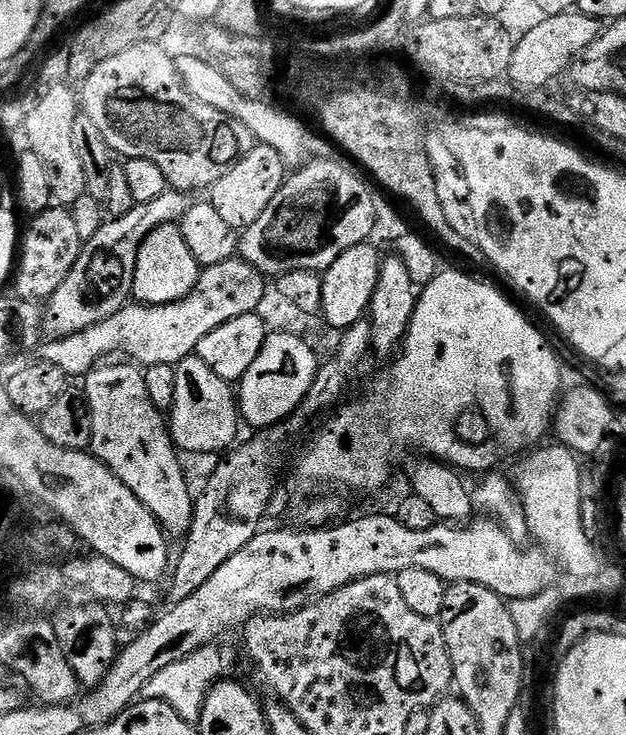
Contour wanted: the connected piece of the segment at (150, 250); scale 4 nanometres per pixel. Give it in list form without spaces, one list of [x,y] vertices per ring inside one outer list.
[[[163,224],[145,238],[138,250],[138,266],[132,283],[132,296],[142,304],[153,302],[169,304],[181,300],[194,290],[201,271],[202,265],[190,252],[181,229],[176,224]]]

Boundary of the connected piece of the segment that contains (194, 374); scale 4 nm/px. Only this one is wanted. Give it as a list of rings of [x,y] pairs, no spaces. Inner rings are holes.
[[[197,354],[187,356],[175,365],[175,370],[174,406],[170,410],[172,443],[181,453],[197,452],[200,456],[208,456],[211,452],[227,453],[237,443],[236,435],[242,429],[238,396],[233,385],[213,375],[210,366]]]

